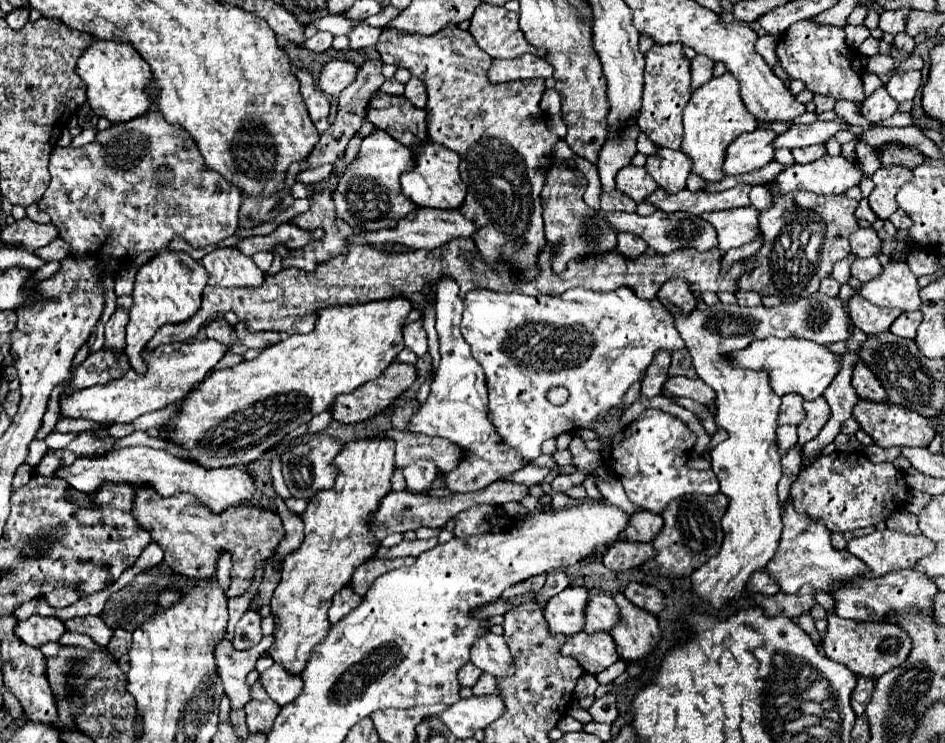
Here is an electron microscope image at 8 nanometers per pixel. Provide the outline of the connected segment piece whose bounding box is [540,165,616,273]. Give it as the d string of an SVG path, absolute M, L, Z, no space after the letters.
M568 165L552 167L548 171L548 177L544 179L544 193L542 197L542 217L544 217L544 227L546 227L546 241L554 243L556 255L552 261L552 269L556 273L562 273L566 269L566 263L576 257L584 257L590 253L606 253L616 249L616 233L614 229L598 217L598 211L590 209L582 193L586 191L586 179L582 173Z

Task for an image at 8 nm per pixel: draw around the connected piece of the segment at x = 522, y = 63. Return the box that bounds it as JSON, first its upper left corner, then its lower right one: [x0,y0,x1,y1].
[488,55,554,83]

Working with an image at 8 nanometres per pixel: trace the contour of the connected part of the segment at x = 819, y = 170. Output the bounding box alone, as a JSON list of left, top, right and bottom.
[776,155,866,195]

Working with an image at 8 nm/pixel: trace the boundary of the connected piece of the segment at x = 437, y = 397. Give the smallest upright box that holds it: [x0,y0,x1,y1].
[410,277,530,493]

